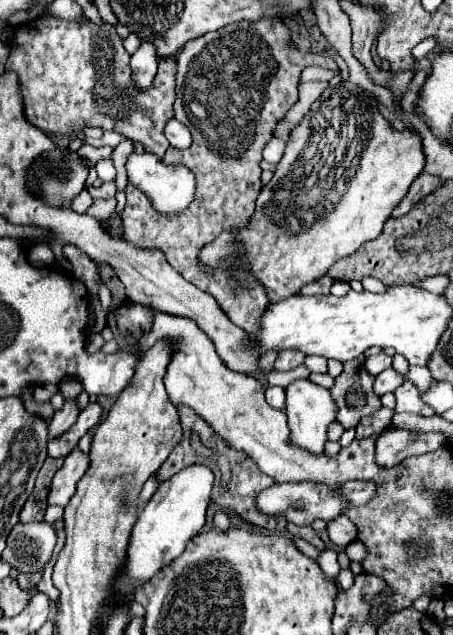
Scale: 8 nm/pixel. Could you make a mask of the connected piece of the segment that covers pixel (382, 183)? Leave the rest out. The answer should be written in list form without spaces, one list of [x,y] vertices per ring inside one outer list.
[[[349,81],[327,87],[311,105],[301,123],[291,131],[273,179],[259,193],[255,215],[235,233],[223,231],[217,239],[207,243],[201,249],[199,261],[211,275],[229,255],[233,255],[237,263],[241,263],[245,255],[249,273],[263,285],[269,301],[297,295],[301,287],[327,275],[329,267],[337,259],[355,253],[363,243],[381,235],[391,211],[397,207],[399,199],[405,195],[423,167],[425,155],[421,139],[411,131],[393,131],[387,119],[379,113],[377,99],[373,95]]]

